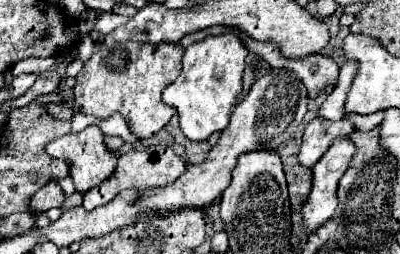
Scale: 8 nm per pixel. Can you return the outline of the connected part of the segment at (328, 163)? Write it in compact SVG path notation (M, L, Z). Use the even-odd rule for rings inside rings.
M343 137L341 141L335 141L313 167L311 193L303 203L303 227L307 237L333 217L337 207L337 183L349 167L351 157L353 143Z

